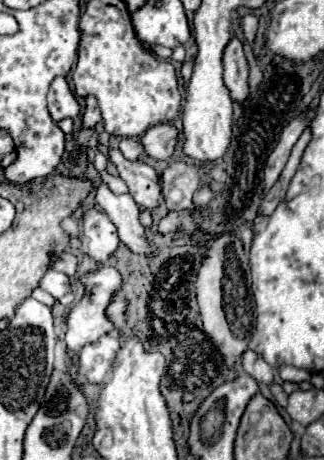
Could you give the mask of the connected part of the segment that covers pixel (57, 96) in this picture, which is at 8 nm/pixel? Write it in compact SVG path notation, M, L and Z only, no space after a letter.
M55 78L47 96L49 102L49 114L53 120L63 120L63 118L77 118L81 112L81 106L67 84L65 78Z

